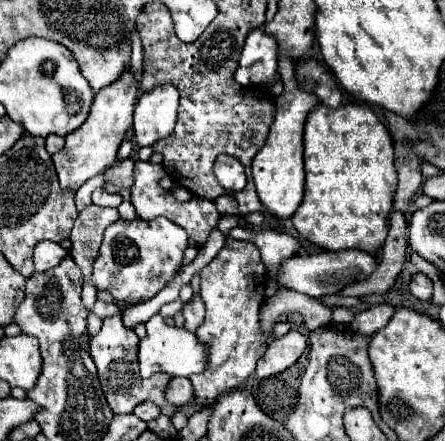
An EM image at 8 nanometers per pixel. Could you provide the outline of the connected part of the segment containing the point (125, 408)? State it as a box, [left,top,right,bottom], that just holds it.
[89,316,177,416]

